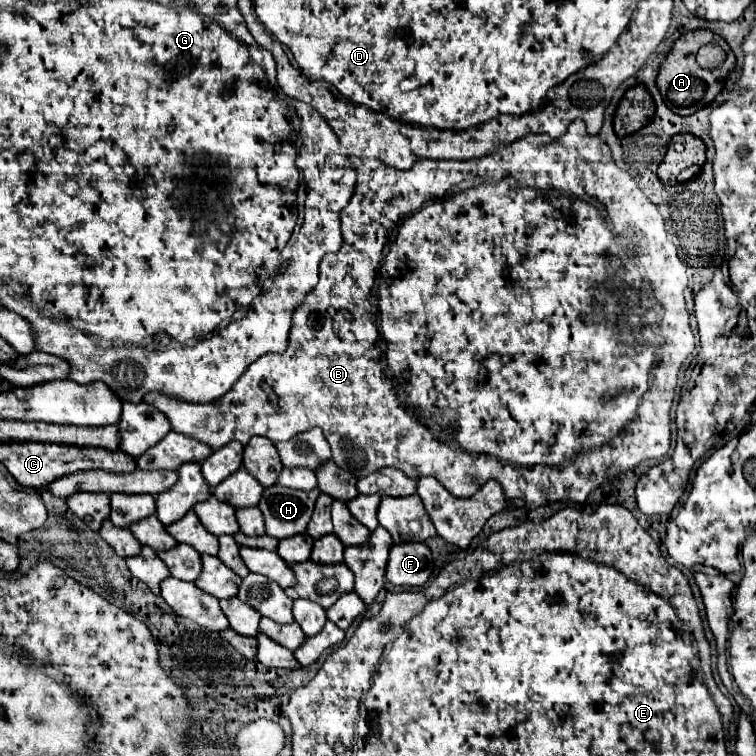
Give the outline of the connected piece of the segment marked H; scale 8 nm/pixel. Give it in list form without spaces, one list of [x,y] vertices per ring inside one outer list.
[[[281,484],[265,488],[259,500],[259,510],[265,518],[265,532],[277,540],[303,534],[307,530],[307,522],[311,520],[319,492],[319,488],[303,492],[283,488]]]

